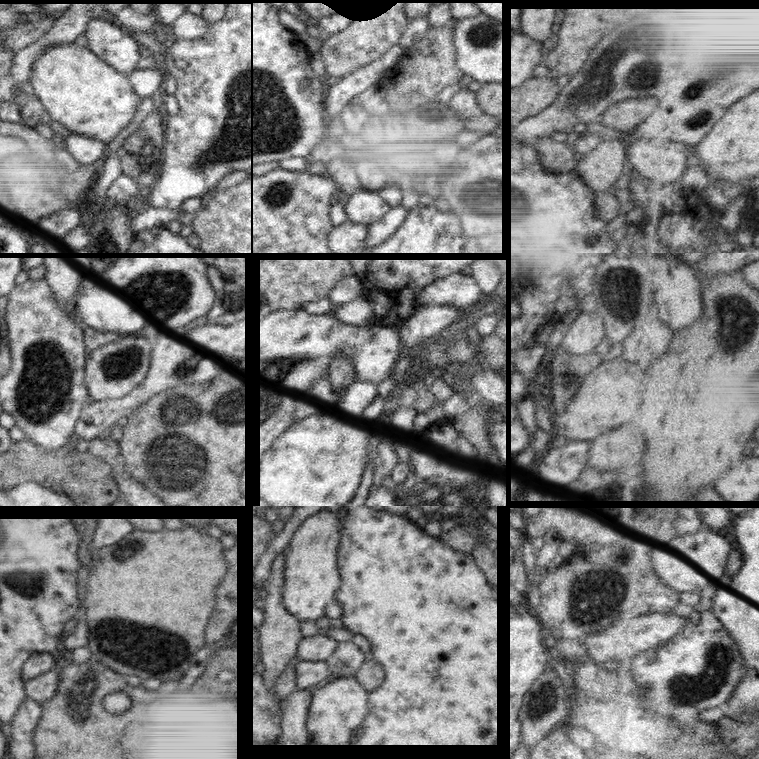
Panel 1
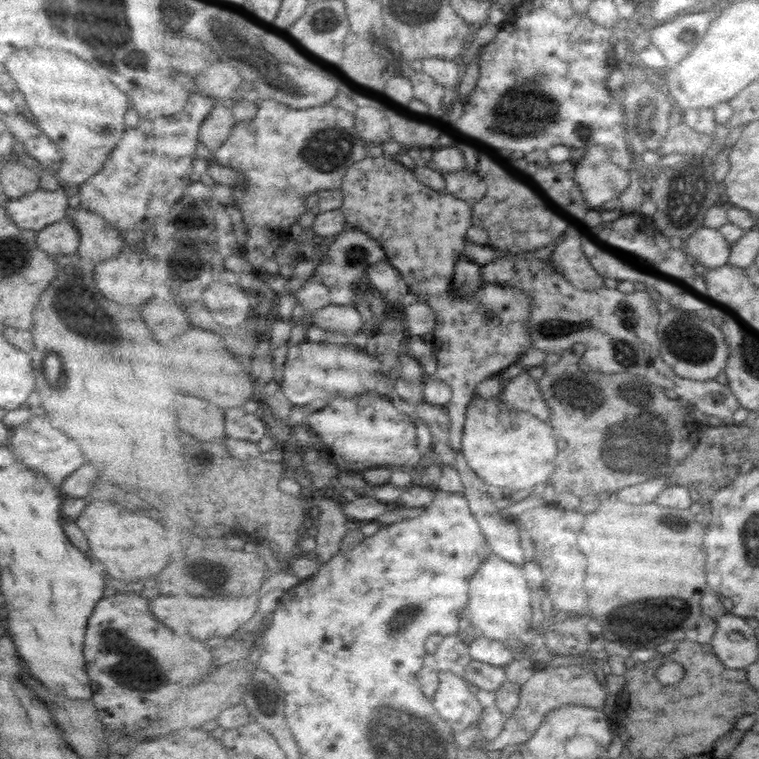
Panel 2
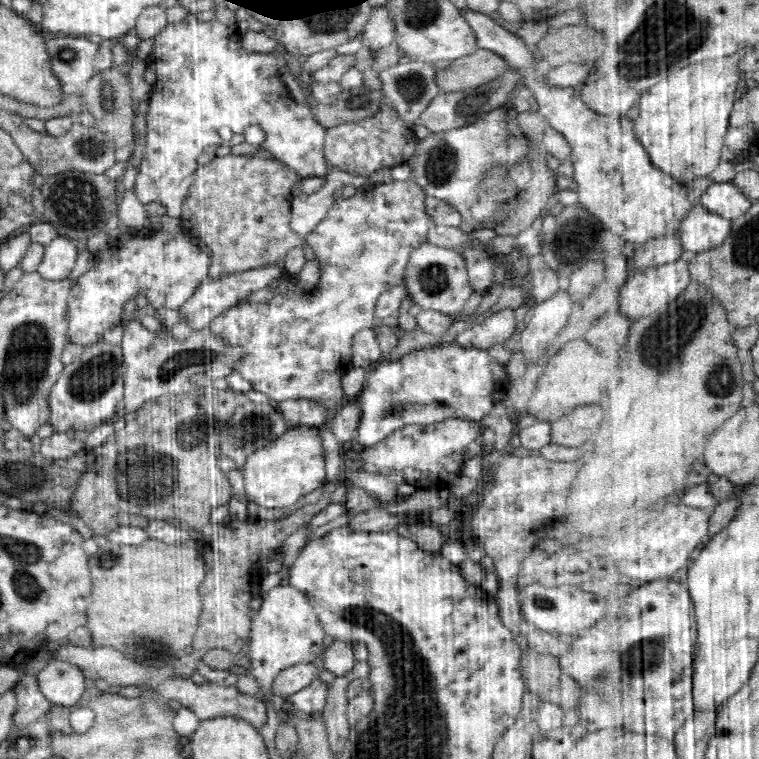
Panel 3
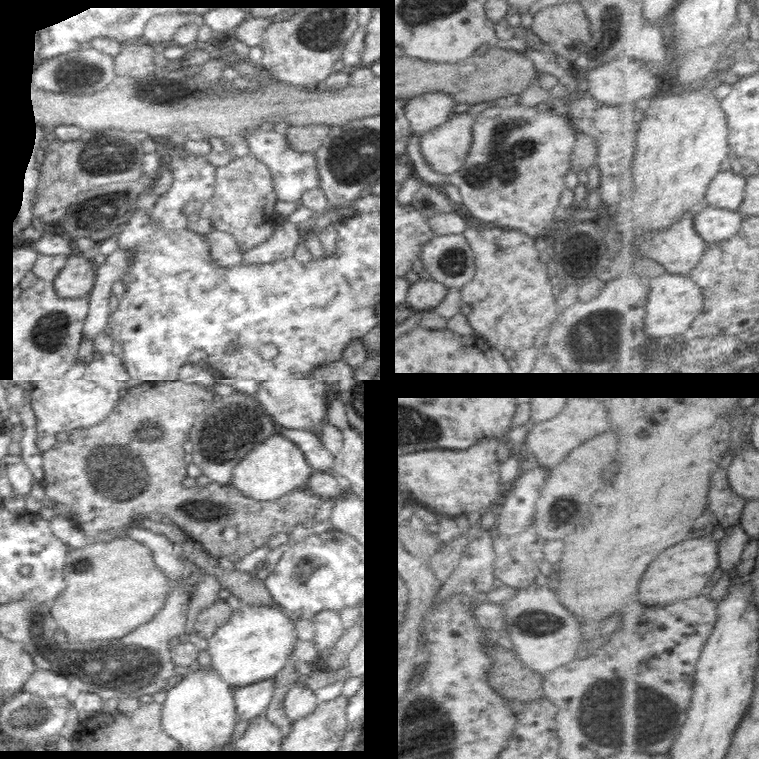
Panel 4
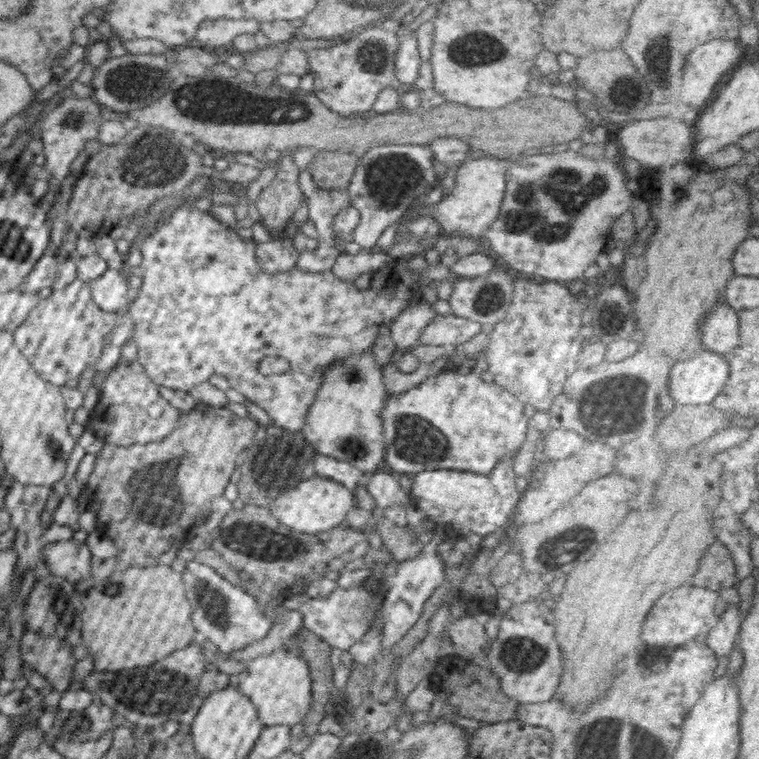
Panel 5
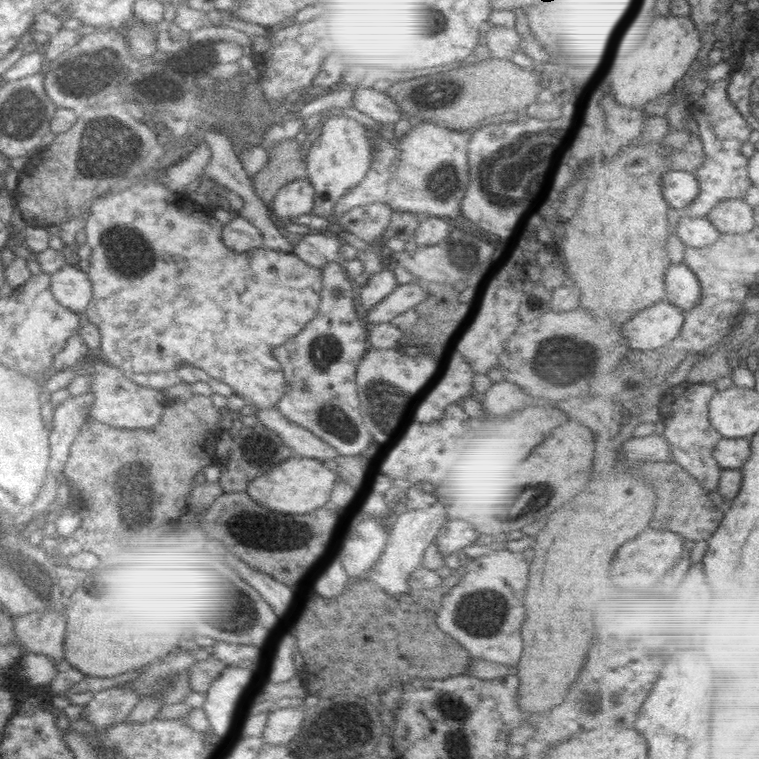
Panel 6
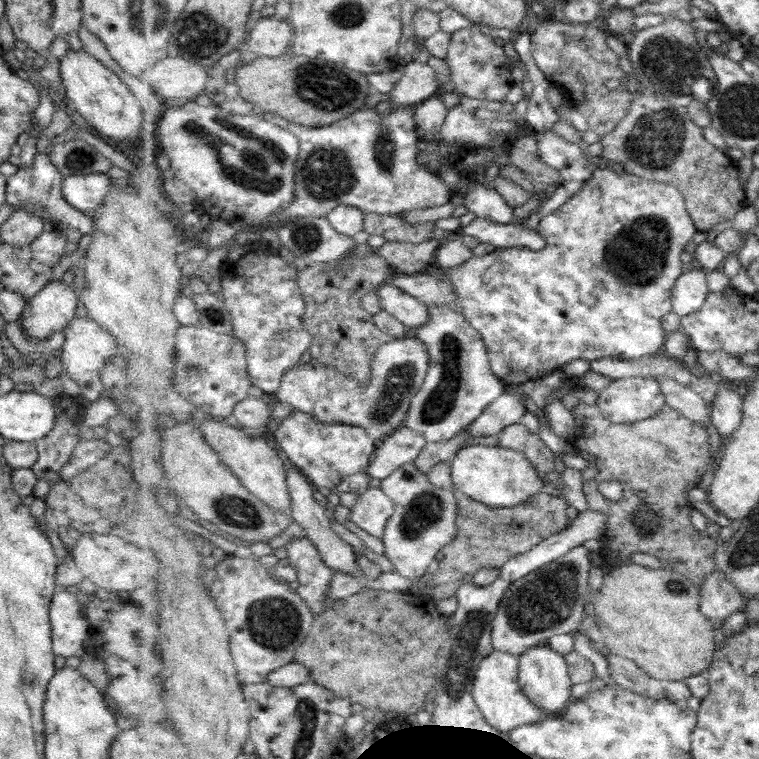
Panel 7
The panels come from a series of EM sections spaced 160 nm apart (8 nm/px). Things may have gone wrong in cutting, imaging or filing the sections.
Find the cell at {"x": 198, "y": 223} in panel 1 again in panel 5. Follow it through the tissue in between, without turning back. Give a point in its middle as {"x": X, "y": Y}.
{"x": 277, "y": 201}

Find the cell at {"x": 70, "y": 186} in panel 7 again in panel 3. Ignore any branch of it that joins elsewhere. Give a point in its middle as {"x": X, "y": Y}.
{"x": 724, "y": 199}

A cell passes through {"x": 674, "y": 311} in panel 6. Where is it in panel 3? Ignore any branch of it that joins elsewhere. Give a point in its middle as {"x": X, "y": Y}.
{"x": 646, "y": 292}

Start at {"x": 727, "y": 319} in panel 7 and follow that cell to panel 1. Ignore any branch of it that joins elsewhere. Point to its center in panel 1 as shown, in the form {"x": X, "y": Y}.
{"x": 42, "y": 388}

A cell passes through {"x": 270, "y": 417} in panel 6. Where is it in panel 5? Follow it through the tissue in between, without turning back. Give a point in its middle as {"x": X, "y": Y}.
{"x": 324, "y": 467}

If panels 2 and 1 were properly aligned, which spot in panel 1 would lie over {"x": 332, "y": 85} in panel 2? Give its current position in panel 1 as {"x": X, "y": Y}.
{"x": 477, "y": 129}

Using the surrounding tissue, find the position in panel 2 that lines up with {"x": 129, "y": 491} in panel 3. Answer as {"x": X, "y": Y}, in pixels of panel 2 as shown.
{"x": 660, "y": 460}

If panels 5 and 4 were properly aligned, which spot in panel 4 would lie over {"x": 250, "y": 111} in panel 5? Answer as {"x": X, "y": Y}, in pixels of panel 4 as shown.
{"x": 202, "y": 97}

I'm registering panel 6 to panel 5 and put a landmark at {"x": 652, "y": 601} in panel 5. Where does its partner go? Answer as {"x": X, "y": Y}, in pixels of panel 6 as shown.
{"x": 621, "y": 545}

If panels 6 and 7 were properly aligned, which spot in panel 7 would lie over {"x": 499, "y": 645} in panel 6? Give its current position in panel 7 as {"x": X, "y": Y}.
{"x": 252, "y": 649}

